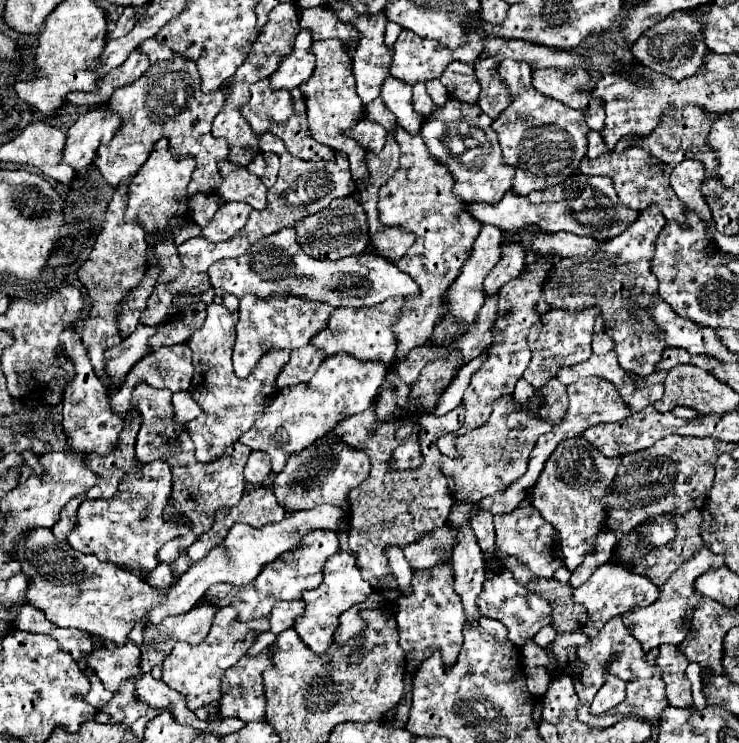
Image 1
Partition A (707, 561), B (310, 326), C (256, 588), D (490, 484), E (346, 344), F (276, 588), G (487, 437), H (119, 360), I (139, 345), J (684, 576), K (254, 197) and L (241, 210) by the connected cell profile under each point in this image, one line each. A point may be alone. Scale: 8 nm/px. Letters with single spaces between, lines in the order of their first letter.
A J
B
C F
D G
E
H I
K
L

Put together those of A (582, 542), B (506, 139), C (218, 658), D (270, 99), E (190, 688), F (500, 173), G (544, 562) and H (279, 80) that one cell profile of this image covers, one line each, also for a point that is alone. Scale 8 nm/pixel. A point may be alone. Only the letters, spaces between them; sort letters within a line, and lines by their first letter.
A
B
C E
D
F
G
H

